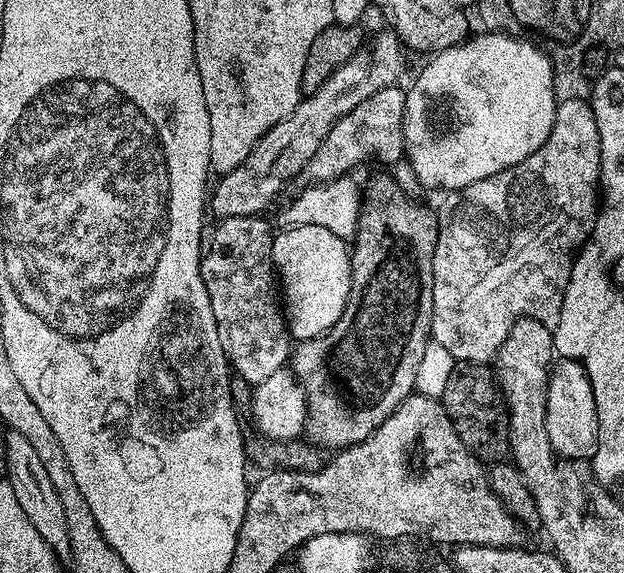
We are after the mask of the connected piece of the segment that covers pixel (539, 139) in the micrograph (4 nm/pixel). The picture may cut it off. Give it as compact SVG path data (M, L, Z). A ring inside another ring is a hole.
M495 31L481 34L481 37L473 36L441 53L431 54L420 74L413 79L412 86L407 86L406 162L413 175L428 189L451 191L470 187L470 183L478 183L478 179L490 179L490 175L498 175L498 171L506 171L534 155L534 151L546 143L554 127L557 78L548 54L522 37Z

